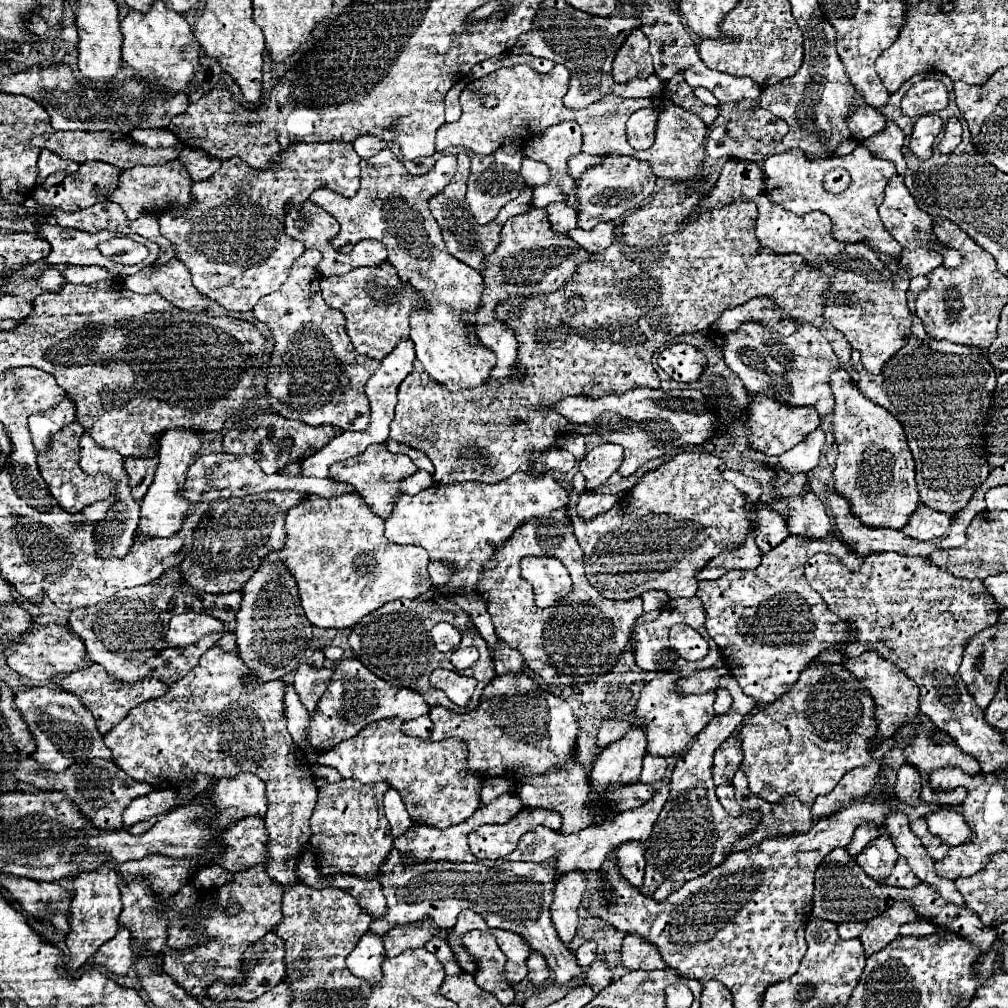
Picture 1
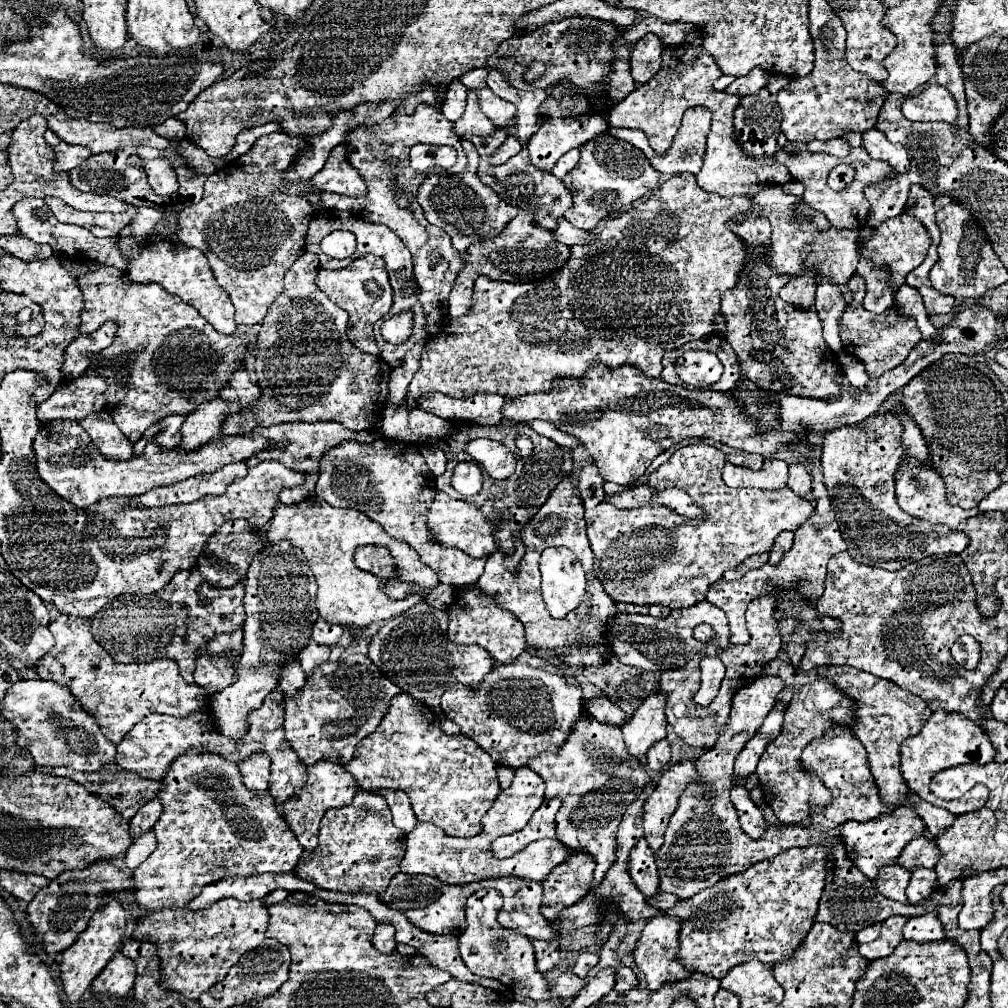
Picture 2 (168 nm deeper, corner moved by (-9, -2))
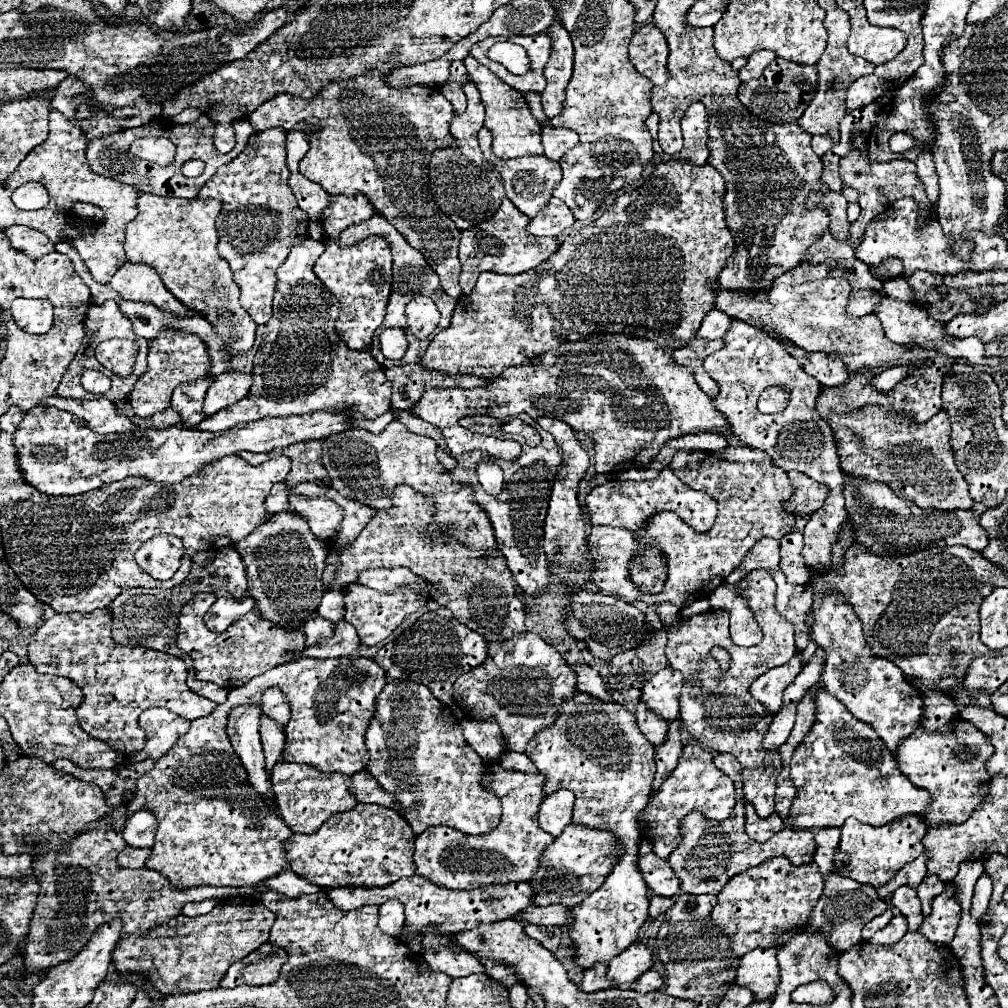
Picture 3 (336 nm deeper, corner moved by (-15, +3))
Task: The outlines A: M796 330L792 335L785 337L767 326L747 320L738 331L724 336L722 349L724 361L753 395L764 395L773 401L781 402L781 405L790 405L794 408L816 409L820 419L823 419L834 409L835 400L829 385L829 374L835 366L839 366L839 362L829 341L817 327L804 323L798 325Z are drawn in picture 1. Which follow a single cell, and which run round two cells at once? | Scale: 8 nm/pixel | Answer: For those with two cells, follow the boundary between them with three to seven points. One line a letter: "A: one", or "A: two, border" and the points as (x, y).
A: one

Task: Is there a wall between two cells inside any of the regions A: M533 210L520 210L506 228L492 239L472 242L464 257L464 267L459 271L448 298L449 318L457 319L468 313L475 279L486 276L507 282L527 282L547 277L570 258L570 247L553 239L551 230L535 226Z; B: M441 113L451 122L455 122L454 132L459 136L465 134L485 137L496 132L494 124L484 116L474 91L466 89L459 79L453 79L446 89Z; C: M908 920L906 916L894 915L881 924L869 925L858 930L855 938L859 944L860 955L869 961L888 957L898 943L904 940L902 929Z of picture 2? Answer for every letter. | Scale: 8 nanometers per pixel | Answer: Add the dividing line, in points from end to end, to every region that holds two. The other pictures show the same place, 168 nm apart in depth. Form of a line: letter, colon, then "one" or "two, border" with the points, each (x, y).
A: one
B: two, border (468, 89), (463, 112), (454, 121)
C: two, border (881, 924), (880, 932), (873, 940), (859, 944)

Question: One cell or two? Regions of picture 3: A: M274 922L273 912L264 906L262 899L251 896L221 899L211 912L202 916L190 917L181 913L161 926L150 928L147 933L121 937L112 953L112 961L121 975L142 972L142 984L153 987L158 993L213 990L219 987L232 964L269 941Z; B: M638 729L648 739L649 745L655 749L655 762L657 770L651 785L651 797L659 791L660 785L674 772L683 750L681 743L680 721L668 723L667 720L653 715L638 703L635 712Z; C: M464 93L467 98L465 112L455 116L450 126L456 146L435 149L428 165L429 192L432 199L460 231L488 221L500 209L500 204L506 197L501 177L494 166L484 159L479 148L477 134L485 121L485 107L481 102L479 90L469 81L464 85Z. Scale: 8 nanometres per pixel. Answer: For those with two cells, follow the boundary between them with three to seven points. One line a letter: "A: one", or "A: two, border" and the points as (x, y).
A: one
B: two, border (669, 723), (666, 740), (655, 749)
C: one

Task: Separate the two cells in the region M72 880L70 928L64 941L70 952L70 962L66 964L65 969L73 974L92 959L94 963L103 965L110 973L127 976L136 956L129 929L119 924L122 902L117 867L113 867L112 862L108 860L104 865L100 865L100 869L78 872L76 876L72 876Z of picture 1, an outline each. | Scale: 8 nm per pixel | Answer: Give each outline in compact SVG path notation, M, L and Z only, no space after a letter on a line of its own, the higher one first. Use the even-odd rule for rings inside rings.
M110 860L106 861L104 865L100 865L100 869L78 872L76 876L72 876L72 880L70 928L64 941L70 952L70 962L66 964L65 969L71 974L91 960L101 944L115 937L120 925L119 917L122 910L121 892L118 886L120 877L117 867L113 867Z
M120 924L115 937L100 945L92 961L103 965L110 973L127 976L135 958L130 931Z

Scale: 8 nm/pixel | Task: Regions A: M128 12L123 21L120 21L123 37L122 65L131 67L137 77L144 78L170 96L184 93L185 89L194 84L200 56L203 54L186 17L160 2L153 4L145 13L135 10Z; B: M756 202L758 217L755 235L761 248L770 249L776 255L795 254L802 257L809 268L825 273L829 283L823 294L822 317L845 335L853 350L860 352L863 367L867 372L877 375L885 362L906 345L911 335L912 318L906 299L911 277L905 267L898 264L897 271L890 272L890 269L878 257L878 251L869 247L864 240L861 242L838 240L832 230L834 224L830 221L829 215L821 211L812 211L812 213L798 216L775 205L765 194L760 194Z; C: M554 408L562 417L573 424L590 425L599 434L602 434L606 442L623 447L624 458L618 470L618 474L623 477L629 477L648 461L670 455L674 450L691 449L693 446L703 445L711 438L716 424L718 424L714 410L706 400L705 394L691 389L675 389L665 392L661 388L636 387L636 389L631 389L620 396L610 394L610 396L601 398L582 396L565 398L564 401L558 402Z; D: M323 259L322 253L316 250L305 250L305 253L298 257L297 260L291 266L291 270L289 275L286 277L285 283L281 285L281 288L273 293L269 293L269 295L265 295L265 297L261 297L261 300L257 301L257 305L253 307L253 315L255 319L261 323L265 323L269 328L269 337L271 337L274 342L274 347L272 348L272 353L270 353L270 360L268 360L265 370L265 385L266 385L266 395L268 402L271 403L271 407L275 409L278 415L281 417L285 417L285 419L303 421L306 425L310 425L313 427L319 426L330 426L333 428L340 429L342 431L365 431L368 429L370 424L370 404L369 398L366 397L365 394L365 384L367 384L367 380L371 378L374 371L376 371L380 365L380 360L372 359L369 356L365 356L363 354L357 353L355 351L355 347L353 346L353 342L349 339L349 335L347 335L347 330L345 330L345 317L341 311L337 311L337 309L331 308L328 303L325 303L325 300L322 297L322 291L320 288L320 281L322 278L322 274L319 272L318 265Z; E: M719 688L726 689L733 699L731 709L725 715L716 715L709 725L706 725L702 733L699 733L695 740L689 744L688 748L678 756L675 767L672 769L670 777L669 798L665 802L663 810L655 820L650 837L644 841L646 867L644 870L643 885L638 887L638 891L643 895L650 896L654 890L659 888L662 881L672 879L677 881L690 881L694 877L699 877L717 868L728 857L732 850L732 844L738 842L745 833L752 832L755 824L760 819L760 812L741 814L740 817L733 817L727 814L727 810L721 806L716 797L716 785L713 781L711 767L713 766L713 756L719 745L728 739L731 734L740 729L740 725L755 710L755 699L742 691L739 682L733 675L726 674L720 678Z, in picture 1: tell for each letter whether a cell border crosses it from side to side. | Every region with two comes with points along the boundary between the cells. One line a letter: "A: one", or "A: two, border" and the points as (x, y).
A: one
B: one
C: one
D: one
E: one

